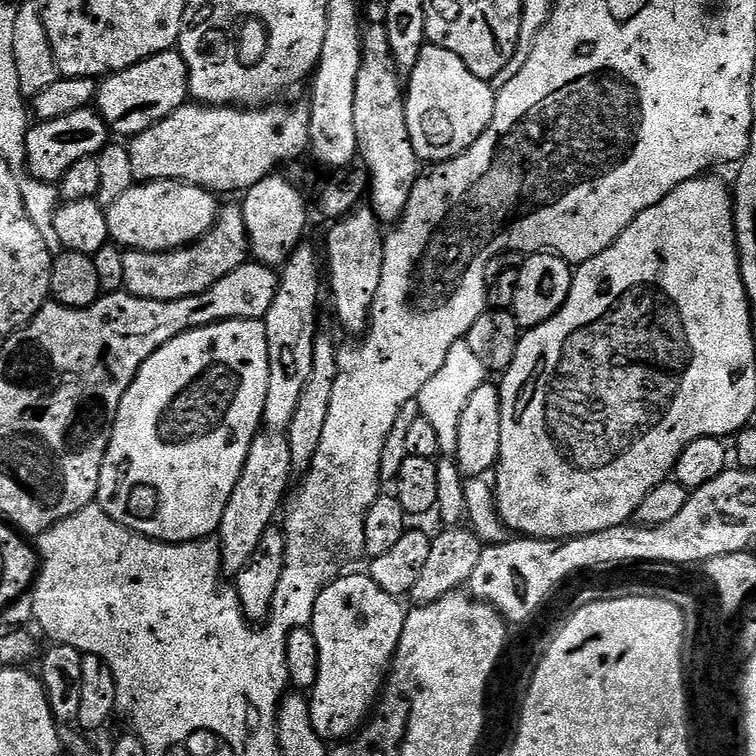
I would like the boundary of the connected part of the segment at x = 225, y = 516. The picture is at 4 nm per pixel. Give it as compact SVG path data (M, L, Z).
M280 430L257 432L246 454L246 466L242 466L238 486L234 486L230 502L226 502L226 510L222 514L222 522L218 529L220 563L225 573L239 574L248 565L254 550L258 550L262 534L266 534L266 530L273 527L275 520L272 519L279 514L284 495L285 500L289 495L288 482L291 478L294 478L294 473L287 435Z

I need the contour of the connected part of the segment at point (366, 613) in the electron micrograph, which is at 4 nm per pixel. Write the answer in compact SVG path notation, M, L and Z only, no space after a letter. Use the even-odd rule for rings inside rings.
M343 575L339 578L333 579L332 583L325 586L318 594L318 602L314 606L314 614L312 615L312 623L310 625L314 638L318 638L318 652L320 658L319 680L310 694L310 718L314 722L314 730L326 742L347 741L349 737L351 737L353 733L355 733L357 729L369 719L370 713L373 711L374 705L377 703L378 697L381 695L382 689L386 683L386 677L390 671L390 665L396 659L398 642L402 638L404 617L406 615L406 608L403 608L403 606L400 605L403 603L401 603L397 597L386 594L386 590L382 590L382 586L378 586L378 582L374 582L371 575L342 576Z

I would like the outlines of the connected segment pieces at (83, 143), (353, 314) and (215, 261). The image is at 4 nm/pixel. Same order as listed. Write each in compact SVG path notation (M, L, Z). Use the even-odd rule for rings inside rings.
M95 107L74 110L66 118L41 120L33 123L26 134L26 160L28 173L47 184L59 185L60 179L82 158L96 157L110 143L110 129Z
M357 206L346 216L331 225L328 232L328 268L326 264L326 280L332 283L332 306L336 310L336 320L348 332L363 333L368 327L368 319L372 317L374 294L378 294L378 282L382 282L382 262L384 261L385 233L378 217L372 213L371 207Z
M221 207L215 226L195 244L187 244L184 248L176 248L173 252L124 252L126 278L124 288L133 296L150 298L151 300L177 300L186 296L200 294L218 278L226 278L230 270L238 270L238 266L246 263L250 256L246 222L243 207Z

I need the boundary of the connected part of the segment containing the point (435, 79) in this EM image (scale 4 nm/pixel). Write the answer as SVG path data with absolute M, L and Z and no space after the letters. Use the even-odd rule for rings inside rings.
M425 43L422 55L418 57L418 66L414 66L412 75L406 80L406 126L410 130L410 142L414 142L414 150L421 161L443 162L462 155L490 126L494 118L496 93L489 81L478 78L466 70L466 62L458 58L458 54L450 54L450 50L442 50L442 46Z

